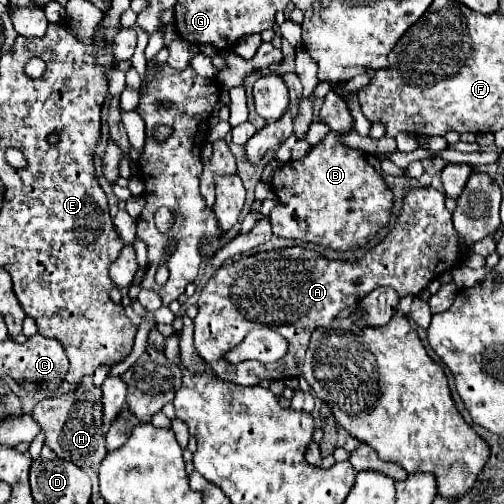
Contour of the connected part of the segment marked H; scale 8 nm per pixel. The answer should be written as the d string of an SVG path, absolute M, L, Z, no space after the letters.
M91 376L83 378L79 388L71 394L45 398L35 404L33 414L35 422L39 422L45 444L63 460L69 460L77 464L79 468L91 468L99 464L107 450L105 450L105 432L103 432L103 420L101 420L101 388L95 388L91 382Z

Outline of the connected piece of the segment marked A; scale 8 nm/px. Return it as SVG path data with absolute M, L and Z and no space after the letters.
M431 186L407 188L407 192L403 196L403 208L401 208L399 218L395 220L395 226L389 230L389 234L377 246L373 246L369 252L365 252L357 260L347 260L347 262L329 260L329 258L319 256L313 250L293 246L293 248L257 252L253 256L245 256L241 260L223 264L211 276L211 280L207 282L207 286L199 294L199 302L197 302L199 314L193 320L195 322L195 348L203 356L203 360L207 364L211 364L211 368L221 378L233 380L235 384L255 386L265 378L275 380L273 362L263 364L263 362L249 360L249 362L241 362L241 364L231 368L225 360L225 354L231 348L235 348L237 344L241 344L245 334L259 322L259 324L265 324L271 330L279 332L287 340L289 350L287 350L285 358L281 360L281 366L283 366L281 374L283 376L299 376L301 368L303 368L303 358L299 356L299 352L303 348L297 348L297 346L309 346L309 338L311 338L313 330L321 328L321 326L329 326L343 308L353 306L357 300L361 300L363 296L367 296L371 290L375 290L379 286L391 286L393 290L397 290L399 298L405 298L409 294L417 296L419 292L423 292L427 288L427 284L433 278L439 278L443 272L461 266L463 260L465 260L465 248L463 248L461 238L459 238L459 232L453 230L451 212L445 208L445 196Z

